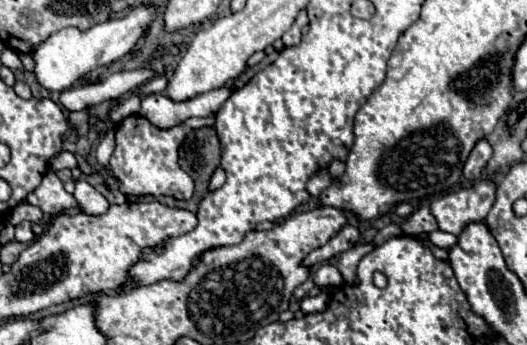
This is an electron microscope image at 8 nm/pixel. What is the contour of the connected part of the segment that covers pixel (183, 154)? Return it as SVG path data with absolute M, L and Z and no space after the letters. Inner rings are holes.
M208 126L208 128L192 130L190 136L184 138L182 148L178 150L178 154L180 154L180 160L178 160L180 168L184 172L188 172L196 182L194 196L190 200L182 202L182 208L196 214L198 204L202 202L202 198L208 192L210 176L218 168L220 156L222 156L222 148L220 148L216 128Z

